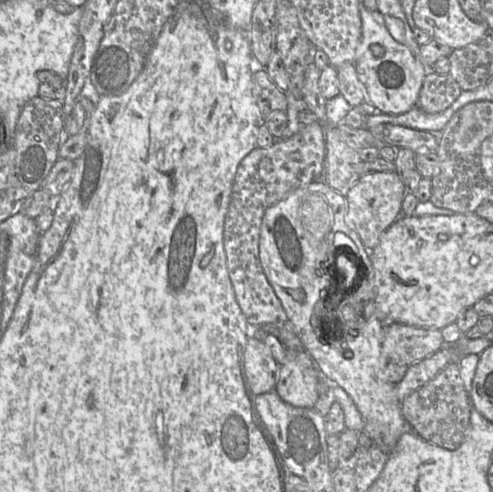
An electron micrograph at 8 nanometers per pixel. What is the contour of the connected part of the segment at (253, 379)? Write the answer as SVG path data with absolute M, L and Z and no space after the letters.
M250 337L242 357L243 370L250 393L258 396L275 390L280 364L273 358L264 342Z

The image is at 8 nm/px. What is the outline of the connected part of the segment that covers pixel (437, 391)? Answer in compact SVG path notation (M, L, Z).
M458 363L447 365L432 380L408 395L401 403L409 429L439 447L455 450L463 442L470 424L471 401L460 376Z

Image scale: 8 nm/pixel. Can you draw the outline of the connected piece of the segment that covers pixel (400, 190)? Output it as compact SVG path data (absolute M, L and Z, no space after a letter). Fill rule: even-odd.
M396 171L373 172L362 175L347 193L346 223L359 235L369 251L379 243L381 235L401 216L406 186Z

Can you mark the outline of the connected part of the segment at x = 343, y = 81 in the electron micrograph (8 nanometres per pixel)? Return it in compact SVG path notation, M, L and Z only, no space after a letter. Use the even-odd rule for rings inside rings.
M345 62L337 68L340 94L344 96L351 107L362 107L365 113L373 115L376 107L358 79L354 63Z

